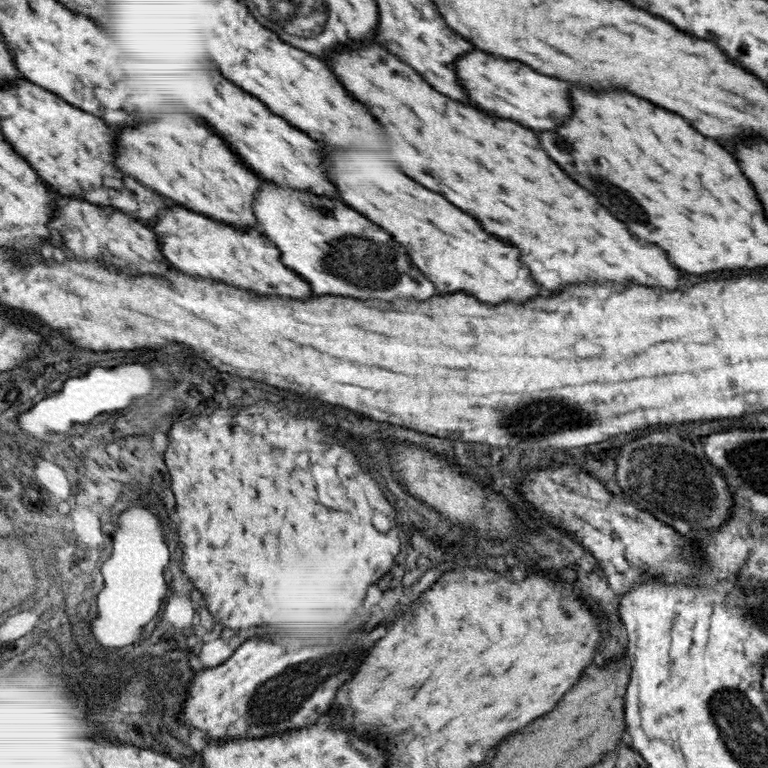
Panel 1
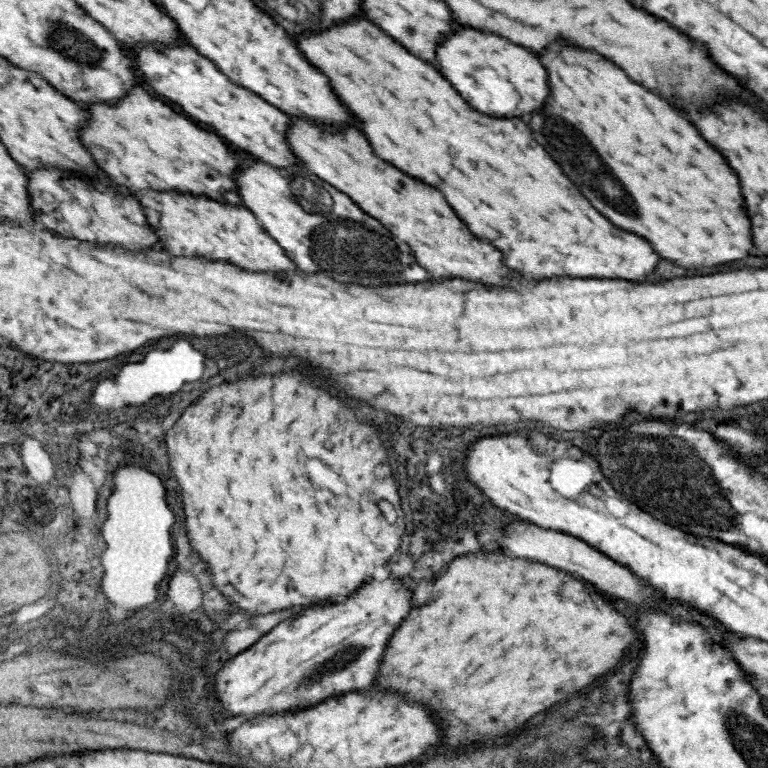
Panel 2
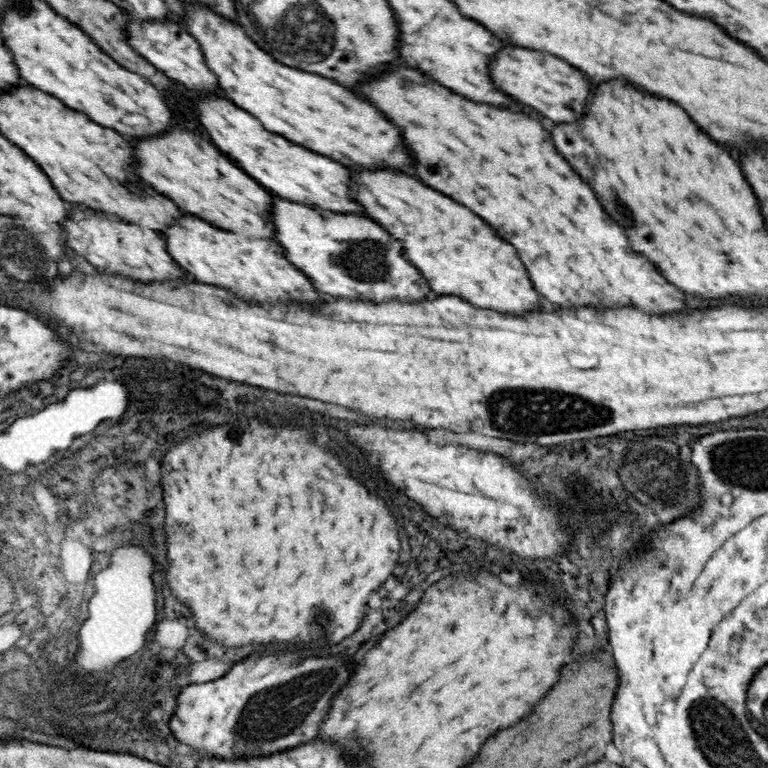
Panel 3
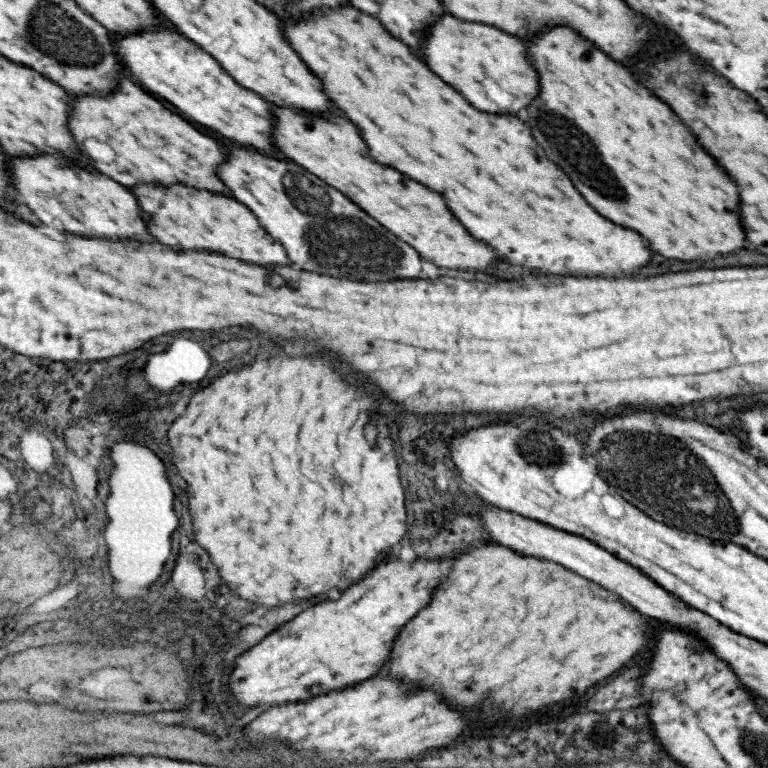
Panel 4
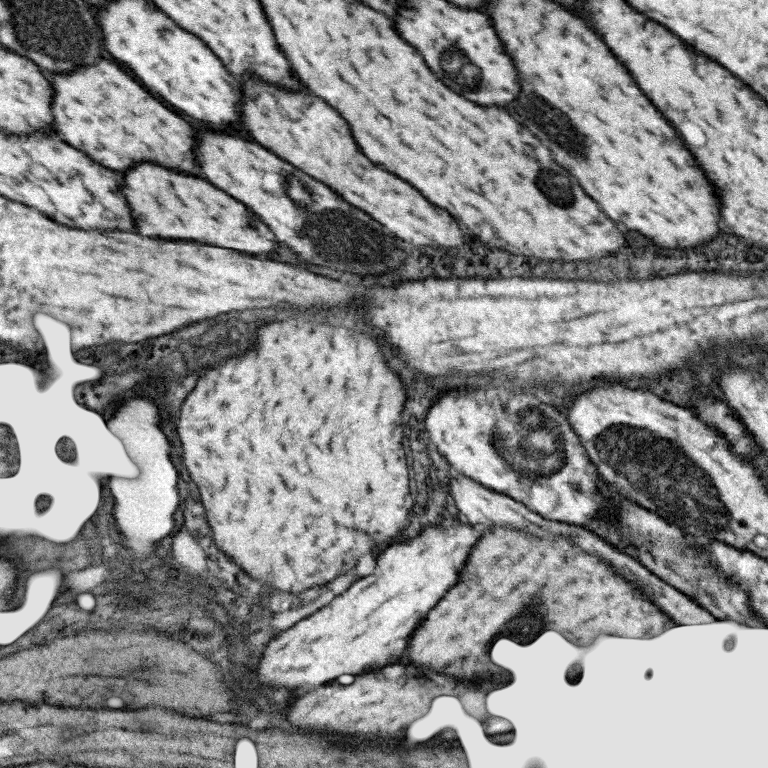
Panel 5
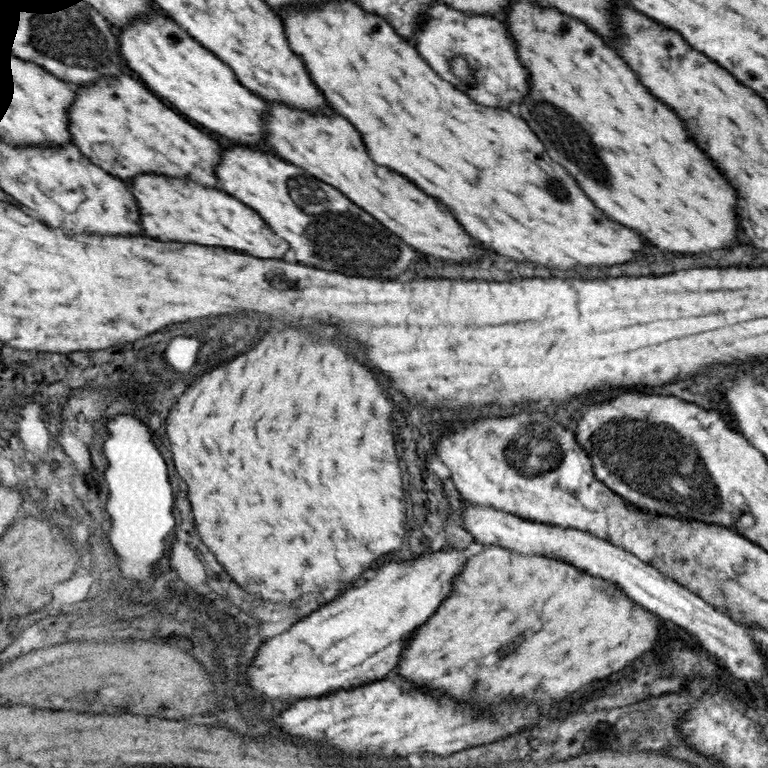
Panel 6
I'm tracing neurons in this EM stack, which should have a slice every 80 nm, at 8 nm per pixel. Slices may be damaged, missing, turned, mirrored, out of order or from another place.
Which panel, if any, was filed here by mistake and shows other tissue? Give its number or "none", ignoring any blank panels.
none

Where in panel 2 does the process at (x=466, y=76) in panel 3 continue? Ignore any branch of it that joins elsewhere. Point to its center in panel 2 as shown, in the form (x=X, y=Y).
(x=394, y=0)

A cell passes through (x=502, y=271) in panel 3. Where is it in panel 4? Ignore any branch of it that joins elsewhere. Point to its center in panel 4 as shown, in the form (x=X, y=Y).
(x=332, y=148)

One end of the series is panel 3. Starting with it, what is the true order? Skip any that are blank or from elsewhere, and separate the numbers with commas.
3, 1, 2, 4, 6, 5

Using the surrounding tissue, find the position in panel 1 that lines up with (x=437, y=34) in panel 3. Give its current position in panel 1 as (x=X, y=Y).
(x=421, y=36)

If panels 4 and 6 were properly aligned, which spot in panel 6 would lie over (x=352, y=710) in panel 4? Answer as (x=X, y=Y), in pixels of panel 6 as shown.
(x=356, y=716)

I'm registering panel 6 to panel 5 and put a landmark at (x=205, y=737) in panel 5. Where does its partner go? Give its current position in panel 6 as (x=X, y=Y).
(x=211, y=740)

